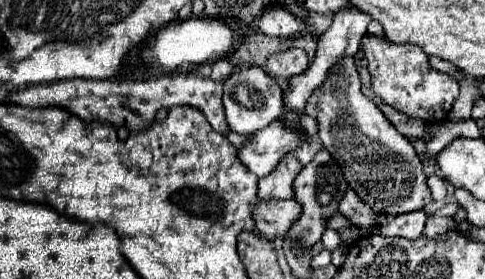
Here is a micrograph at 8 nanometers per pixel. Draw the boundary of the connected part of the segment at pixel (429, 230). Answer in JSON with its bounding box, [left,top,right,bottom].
[422,216,456,238]

